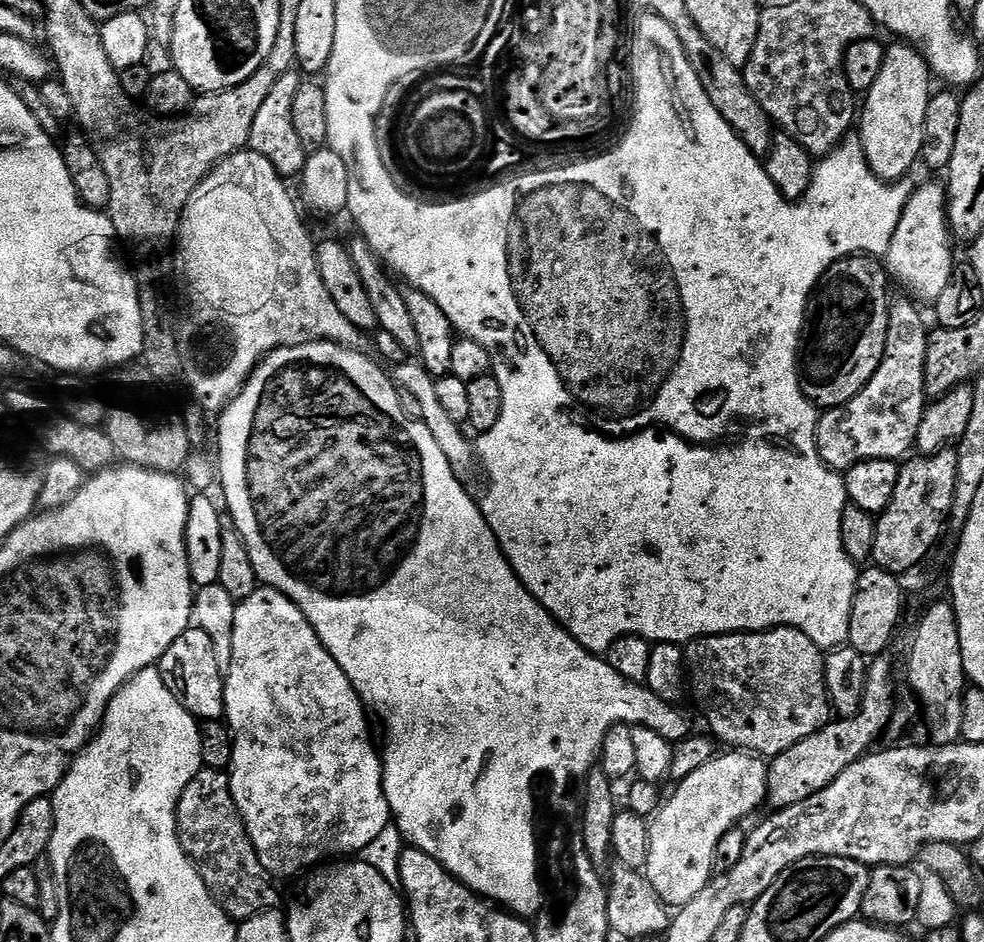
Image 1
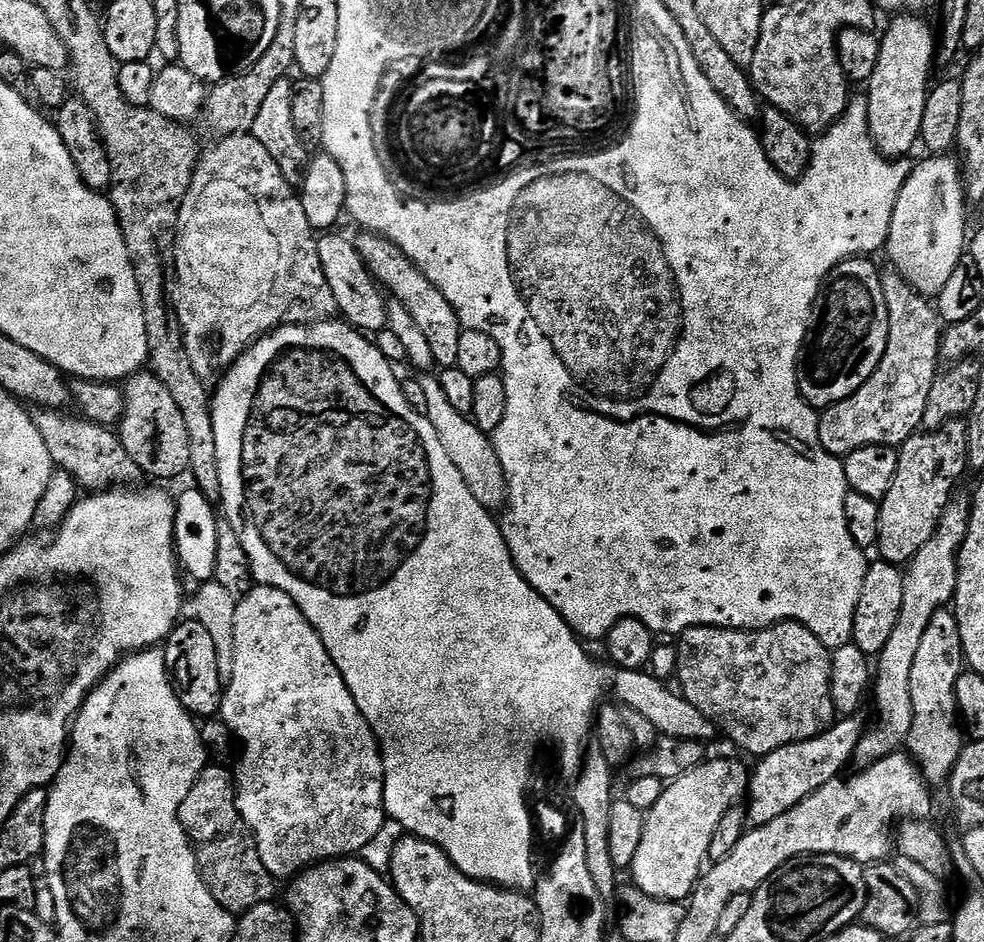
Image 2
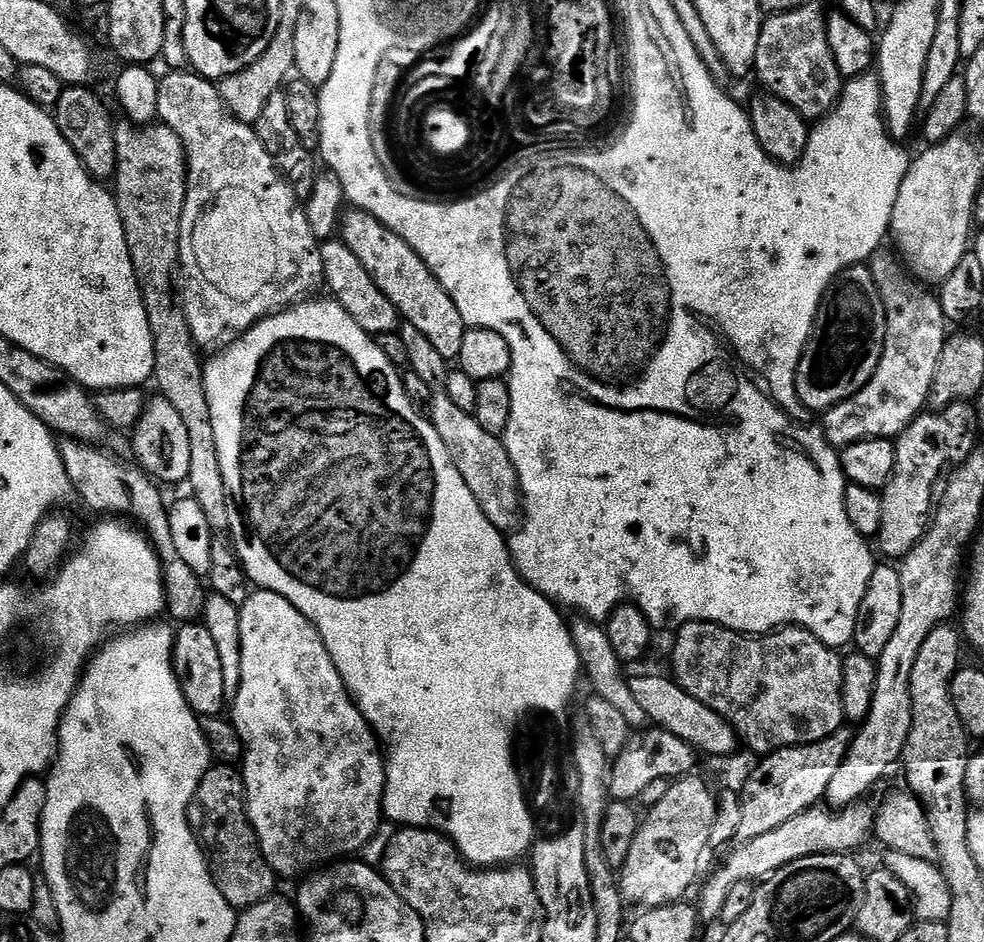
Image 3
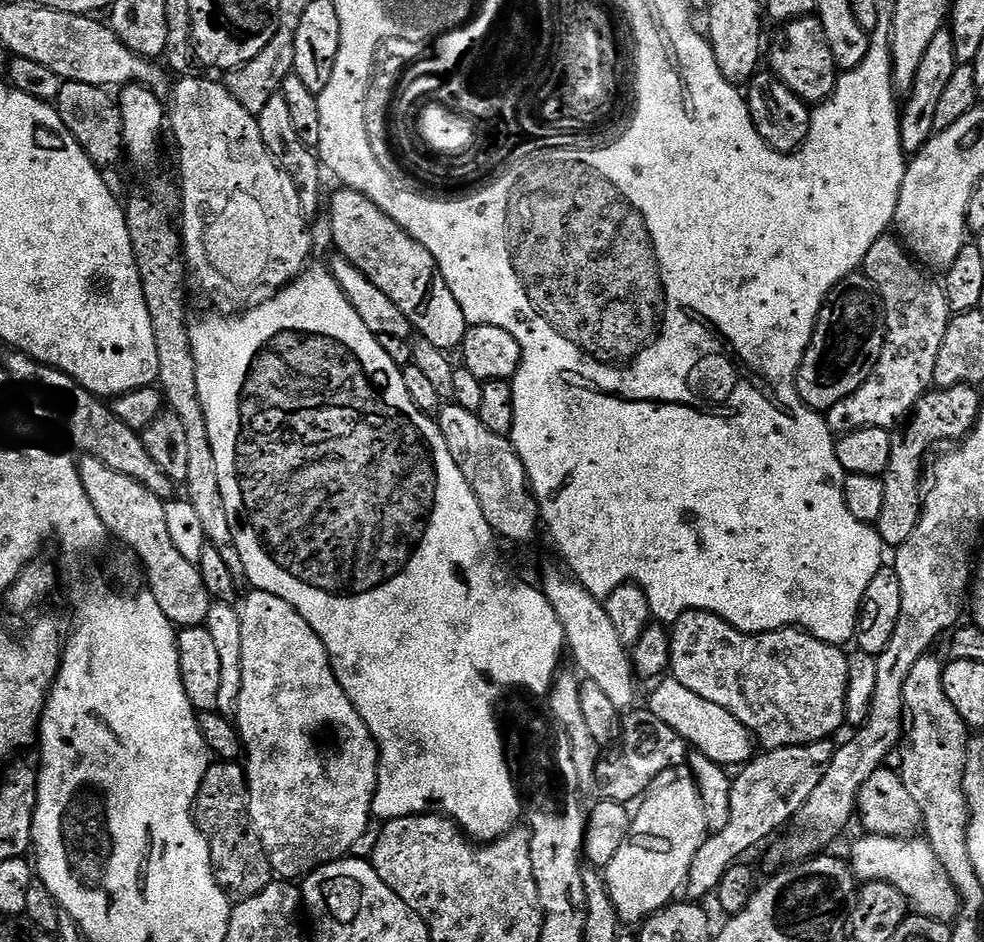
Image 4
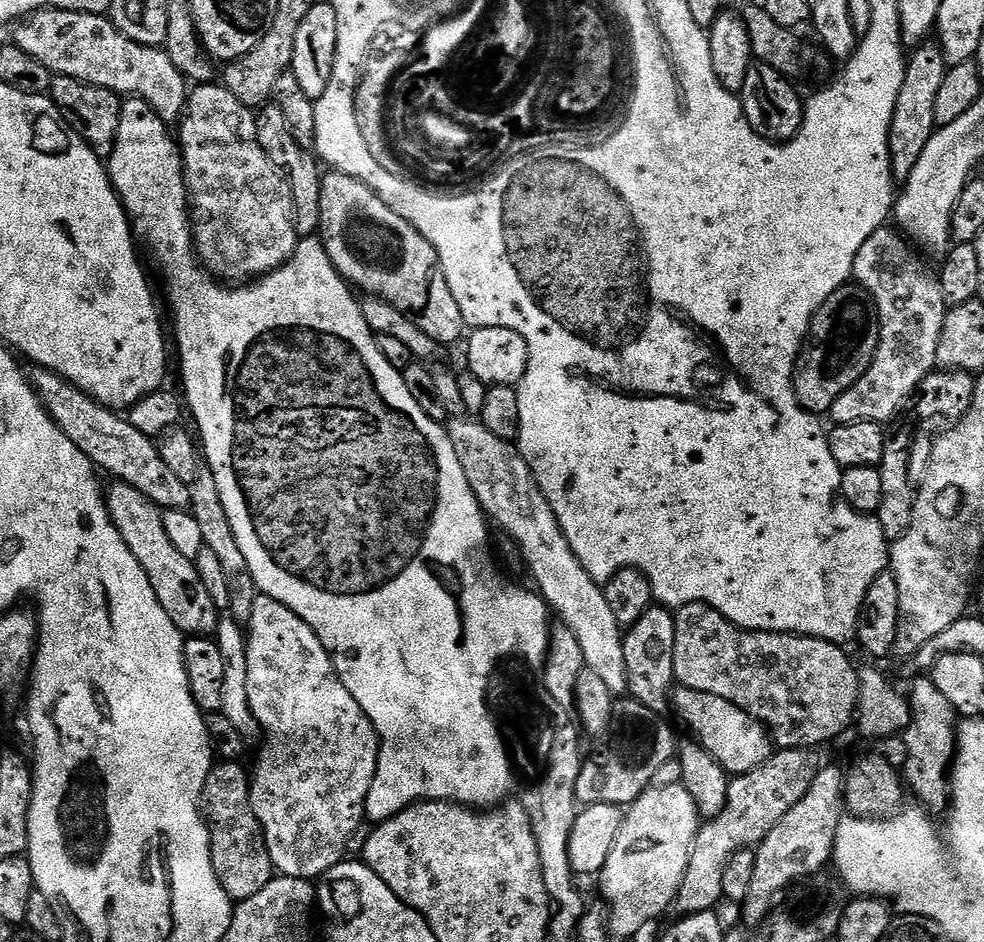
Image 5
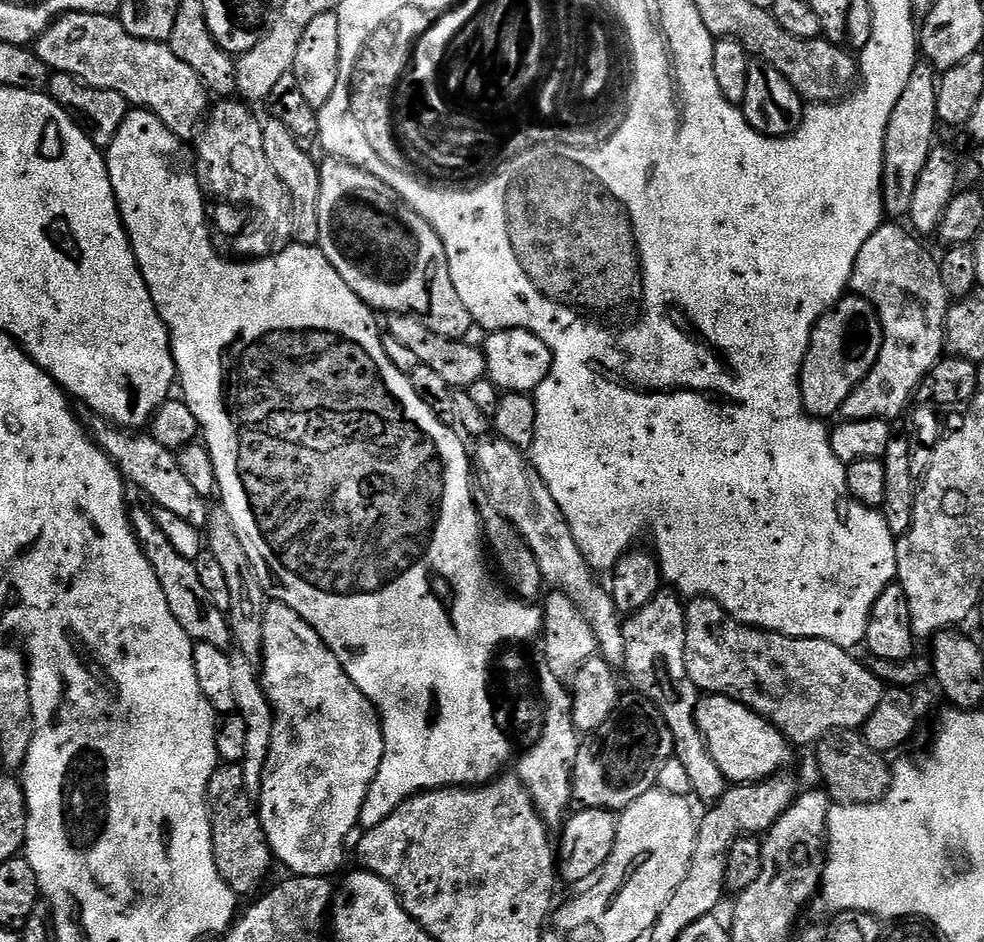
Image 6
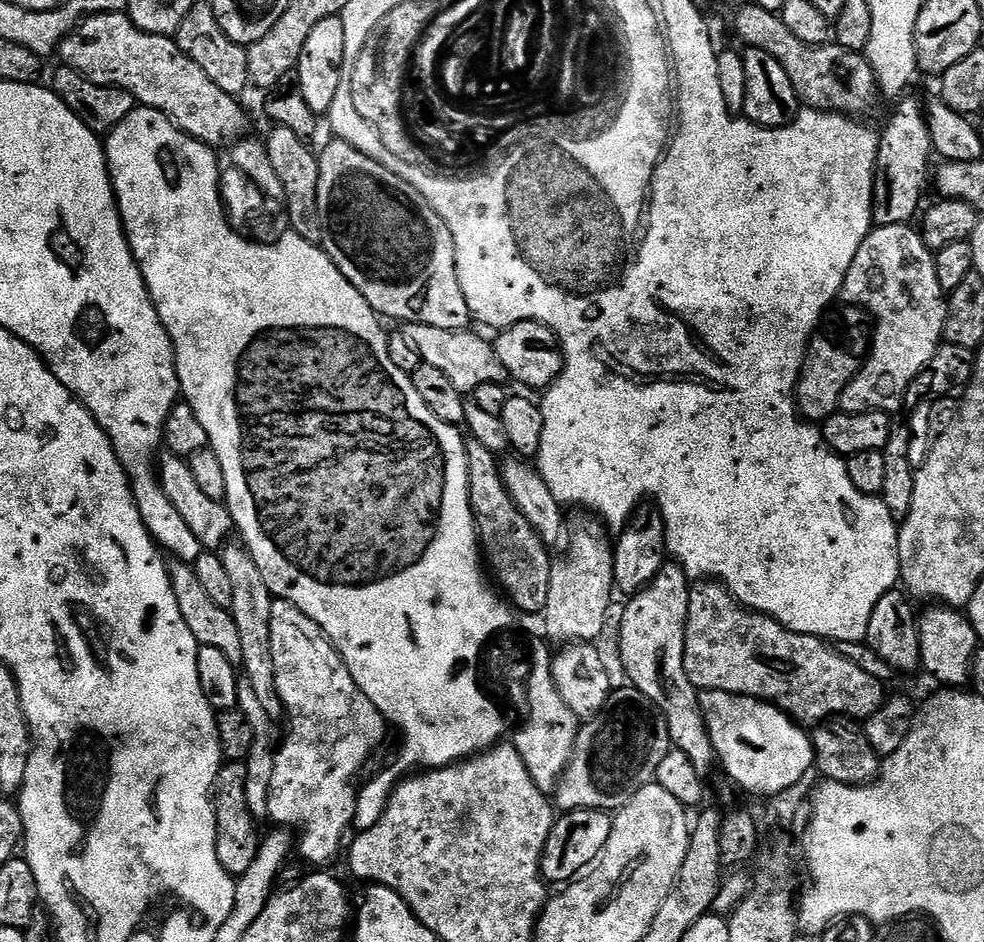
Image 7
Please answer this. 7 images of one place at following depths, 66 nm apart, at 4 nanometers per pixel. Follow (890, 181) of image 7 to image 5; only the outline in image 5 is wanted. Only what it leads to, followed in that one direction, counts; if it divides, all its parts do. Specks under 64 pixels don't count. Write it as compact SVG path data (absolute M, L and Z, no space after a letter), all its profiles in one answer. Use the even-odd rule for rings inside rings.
M925 42L915 47L907 57L902 90L898 90L898 102L894 106L894 118L888 139L892 155L893 181L903 182L910 178L910 170L914 170L918 158L922 158L922 150L926 150L926 142L930 142L933 132L937 129L934 105L938 98L938 89L942 86L949 67L944 51L936 42Z

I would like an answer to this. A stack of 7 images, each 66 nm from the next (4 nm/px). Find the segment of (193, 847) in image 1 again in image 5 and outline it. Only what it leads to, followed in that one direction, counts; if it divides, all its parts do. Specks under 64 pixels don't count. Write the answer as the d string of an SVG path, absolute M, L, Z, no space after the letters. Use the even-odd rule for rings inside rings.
M240 762L213 763L210 774L204 783L199 802L200 811L204 813L204 823L208 825L208 833L210 834L214 874L222 886L222 890L226 890L226 894L233 902L254 898L254 894L258 894L258 890L263 890L274 878L270 850L266 846L262 826L254 814L250 772L249 769L244 769L242 765L243 763Z

